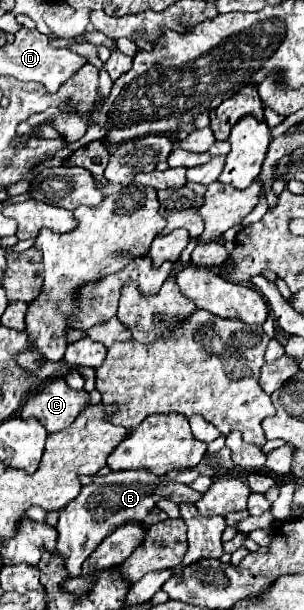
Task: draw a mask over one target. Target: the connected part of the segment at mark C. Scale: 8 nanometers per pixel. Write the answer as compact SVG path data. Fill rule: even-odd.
M54 377L30 395L20 411L20 417L36 417L48 433L54 433L70 427L88 403L90 395L86 391L74 391L62 377Z

